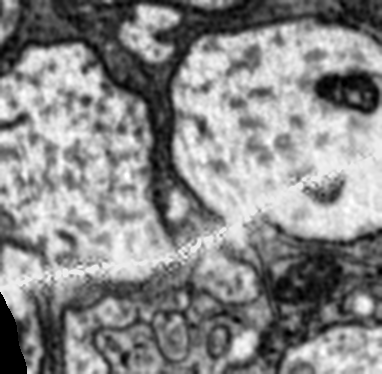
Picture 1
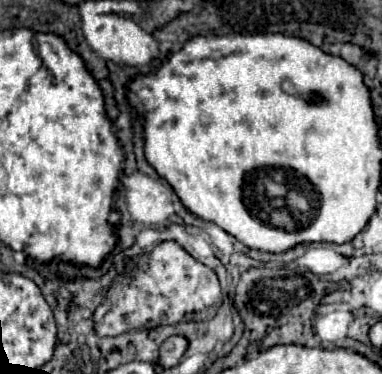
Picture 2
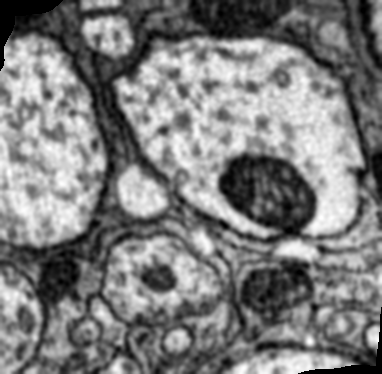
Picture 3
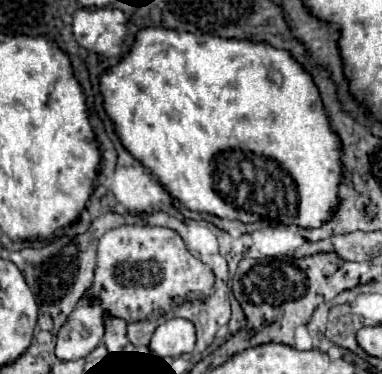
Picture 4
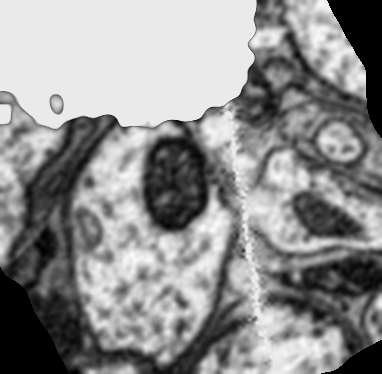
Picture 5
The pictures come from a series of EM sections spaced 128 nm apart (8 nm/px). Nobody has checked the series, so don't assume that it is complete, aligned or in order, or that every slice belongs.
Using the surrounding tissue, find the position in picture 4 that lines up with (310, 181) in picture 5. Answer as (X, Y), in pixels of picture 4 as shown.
(156, 287)

